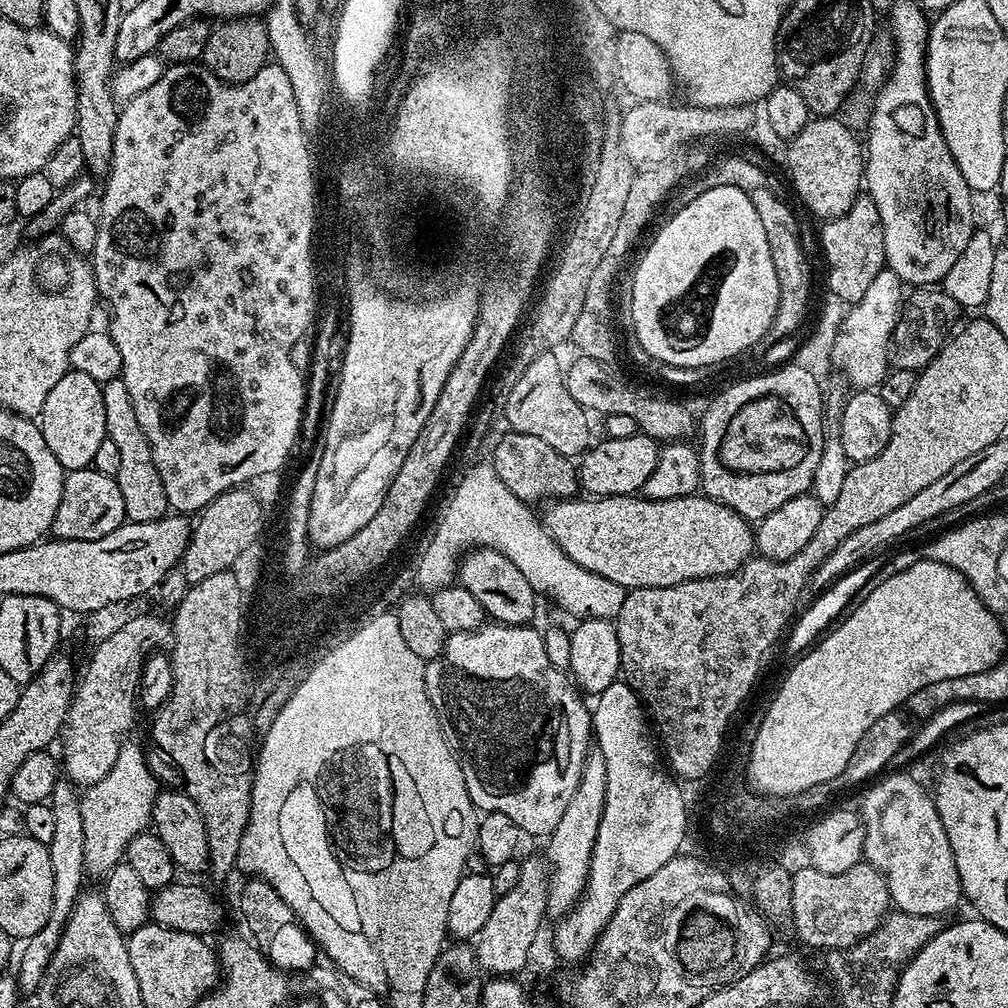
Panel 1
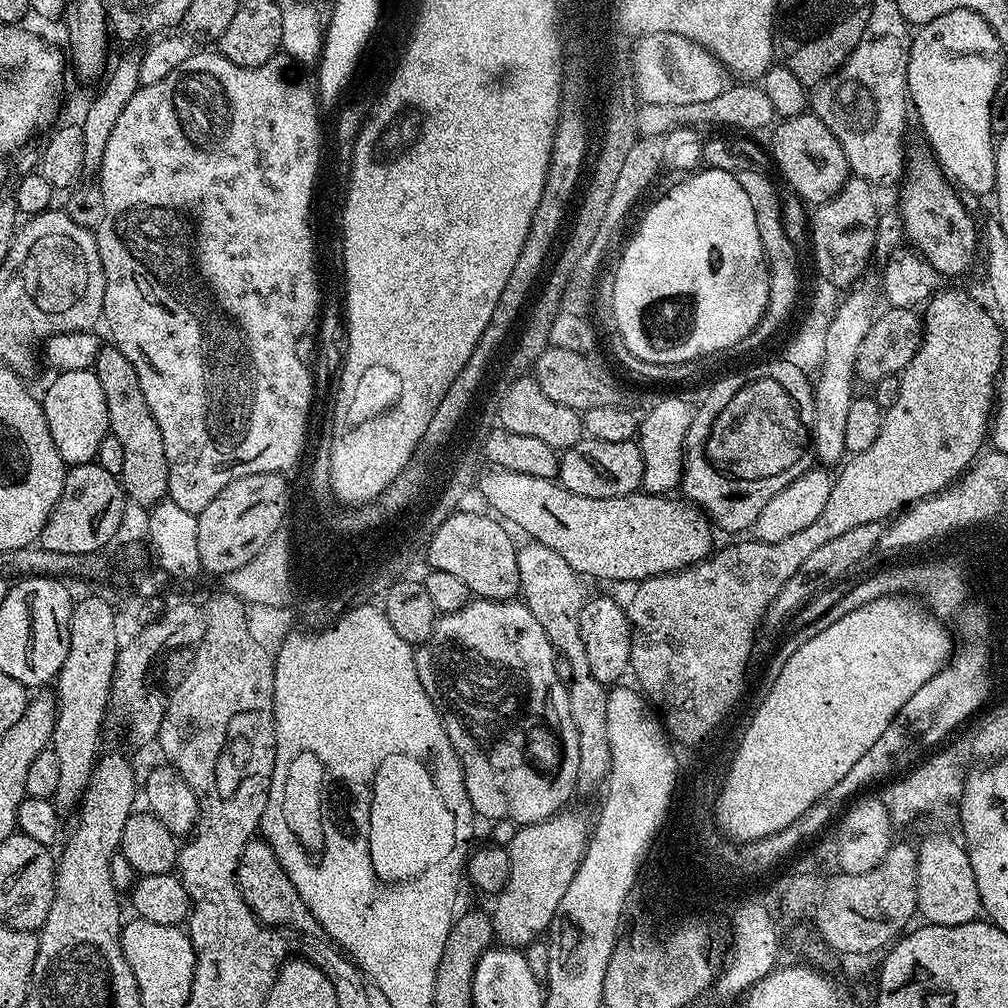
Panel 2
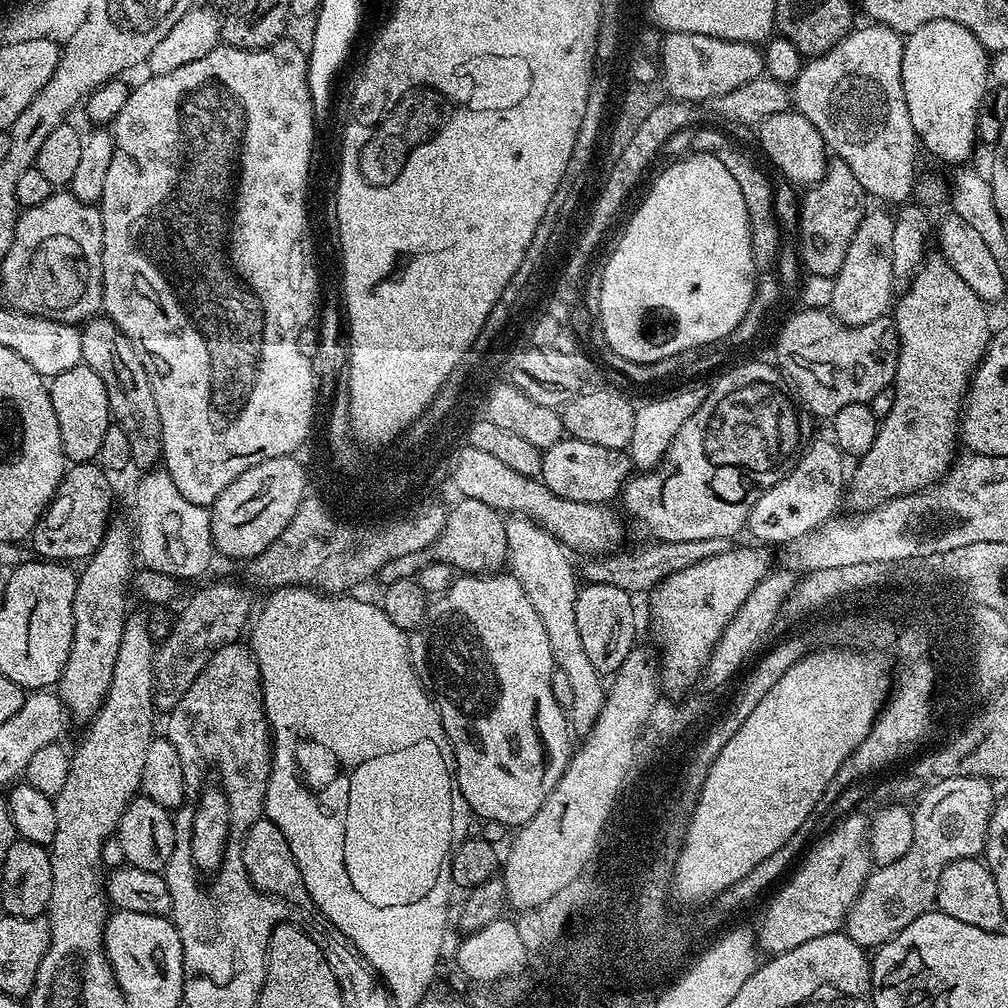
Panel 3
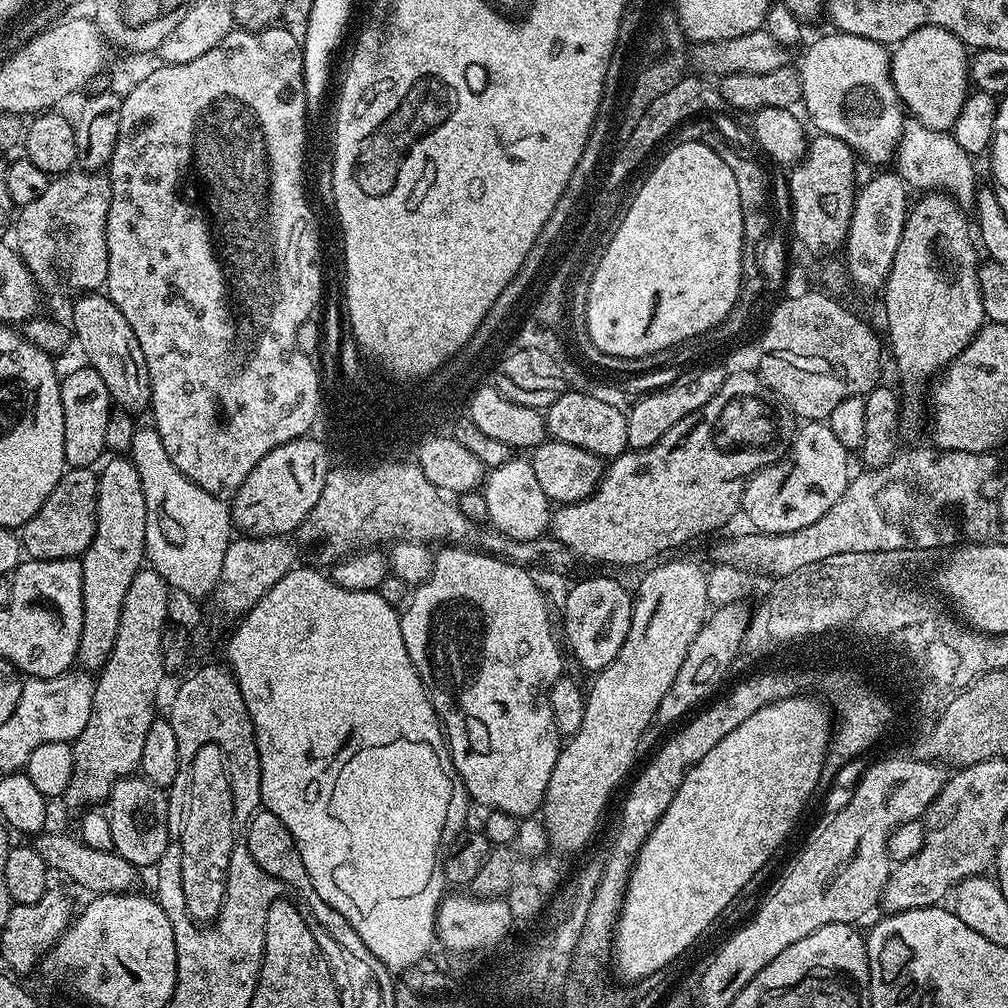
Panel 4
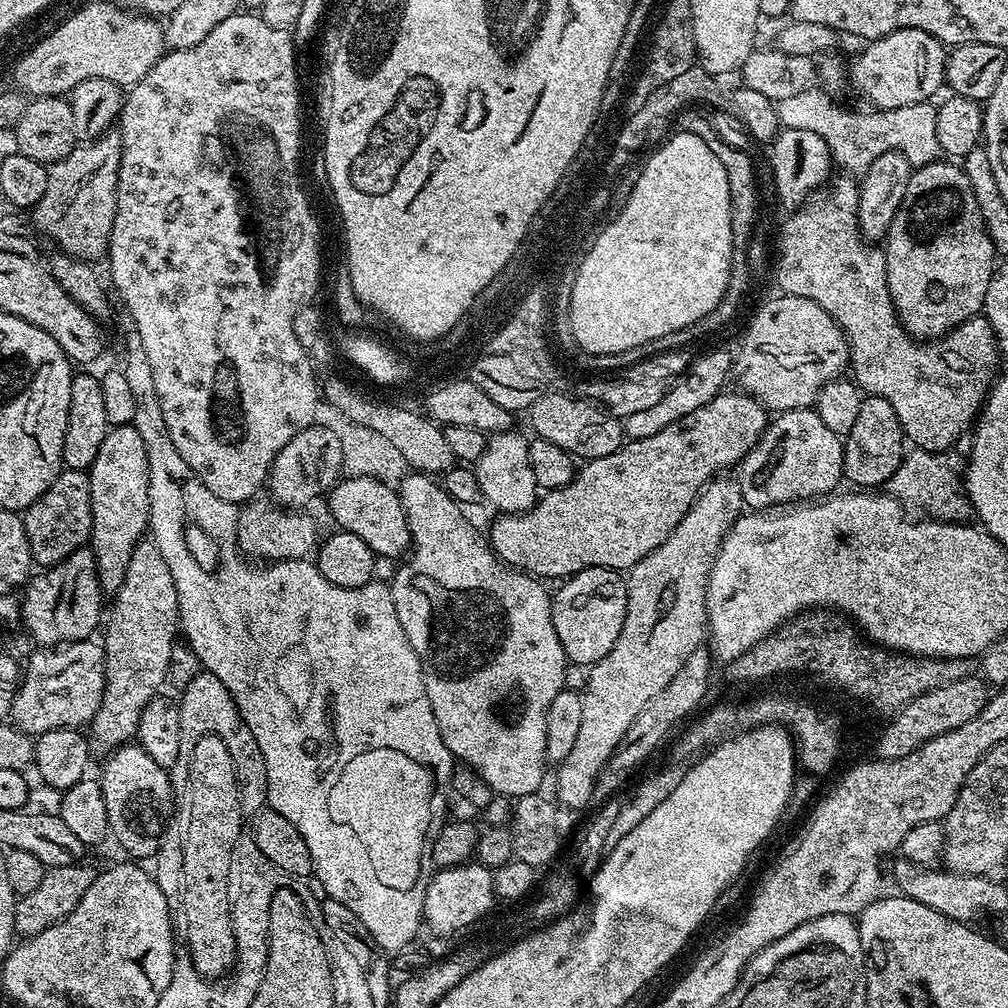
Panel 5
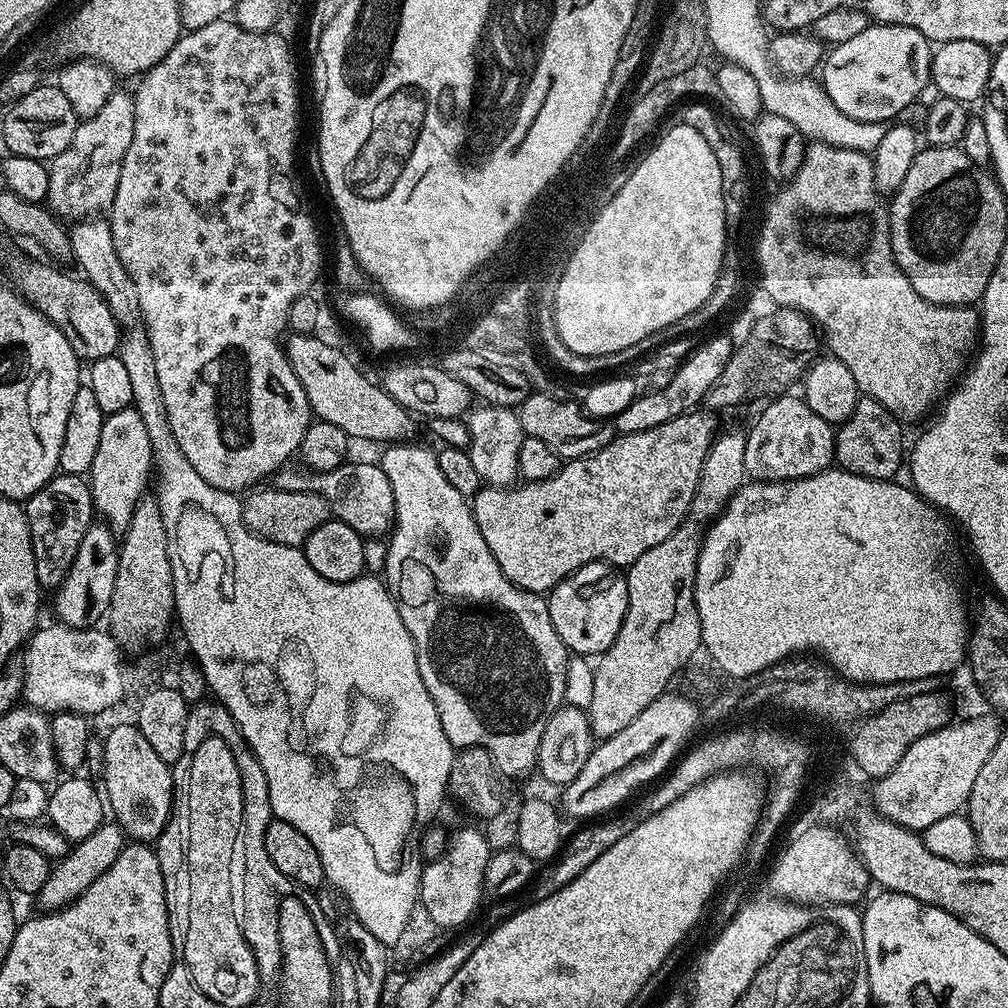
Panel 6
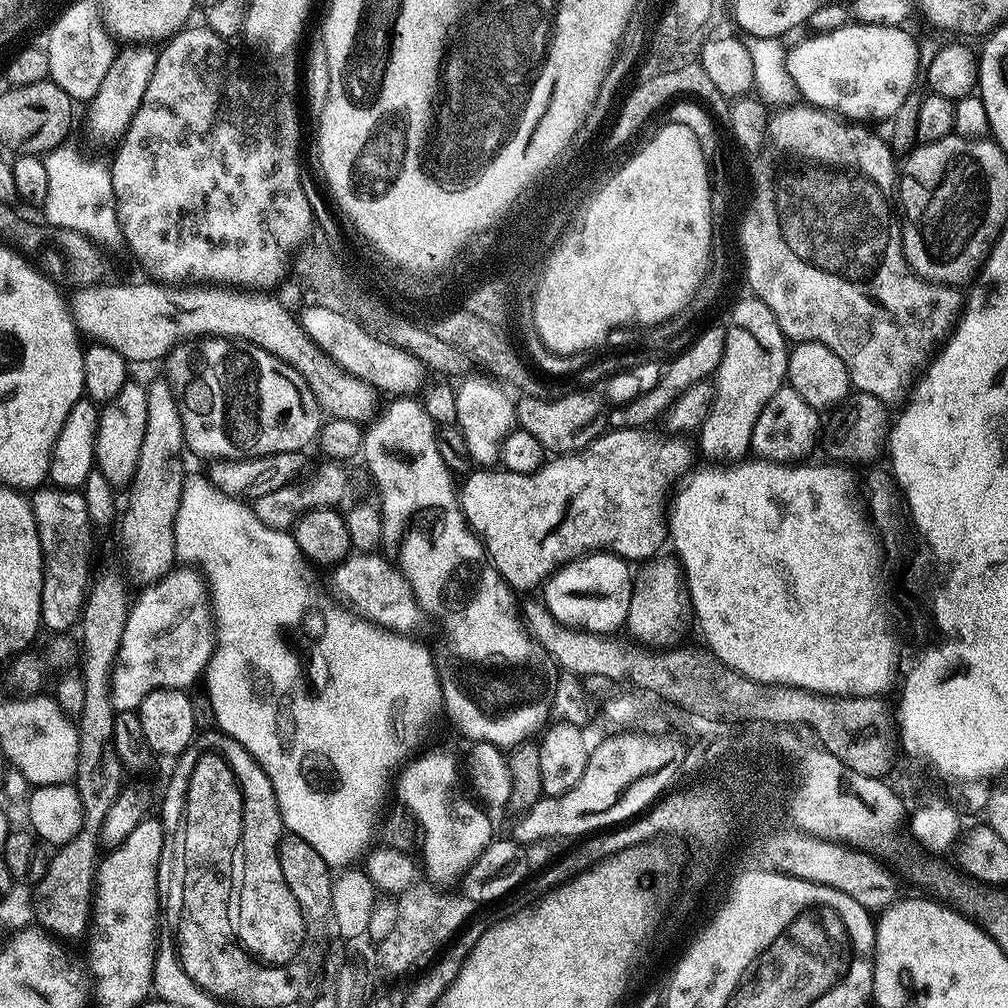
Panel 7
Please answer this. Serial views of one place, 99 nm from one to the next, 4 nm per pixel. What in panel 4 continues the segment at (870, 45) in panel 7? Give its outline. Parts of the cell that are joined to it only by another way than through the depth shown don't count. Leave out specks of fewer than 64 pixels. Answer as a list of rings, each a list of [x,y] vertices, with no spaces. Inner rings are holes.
[[[926,26],[914,30],[903,42],[891,49],[892,81],[900,95],[905,109],[920,123],[930,130],[947,133],[954,126],[958,114],[962,110],[962,102],[970,91],[968,65],[970,63],[969,49],[950,30],[942,30],[938,26]]]

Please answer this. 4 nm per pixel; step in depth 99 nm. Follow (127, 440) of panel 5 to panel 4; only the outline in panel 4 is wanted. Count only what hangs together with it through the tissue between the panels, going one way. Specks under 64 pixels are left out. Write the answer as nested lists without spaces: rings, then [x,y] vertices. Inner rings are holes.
[[[116,454],[111,457],[108,465],[105,463],[98,472],[98,502],[96,503],[96,529],[90,546],[80,560],[82,566],[82,638],[78,642],[76,659],[79,667],[84,670],[99,670],[110,658],[110,650],[114,650],[114,638],[118,634],[118,618],[122,618],[122,601],[126,599],[126,590],[130,590],[130,582],[134,582],[134,574],[138,574],[145,563],[144,547],[146,546],[146,494],[142,494],[142,478],[138,478],[138,470],[131,459]]]

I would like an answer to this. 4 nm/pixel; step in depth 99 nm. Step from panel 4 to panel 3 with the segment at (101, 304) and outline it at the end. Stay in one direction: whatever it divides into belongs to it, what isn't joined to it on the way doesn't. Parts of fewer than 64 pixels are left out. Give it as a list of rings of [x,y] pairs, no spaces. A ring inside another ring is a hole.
[[[93,318],[87,321],[82,328],[81,354],[83,363],[88,364],[90,370],[94,370],[94,374],[102,378],[102,386],[106,386],[106,398],[111,419],[118,426],[122,426],[122,431],[130,437],[130,454],[133,465],[137,469],[140,467],[140,470],[159,465],[162,460],[162,418],[158,418],[158,405],[154,402],[154,390],[150,386],[150,378],[142,362],[138,362],[138,354],[134,354],[134,346],[126,338],[126,334],[122,334],[122,330],[118,330],[118,326],[110,319]]]

